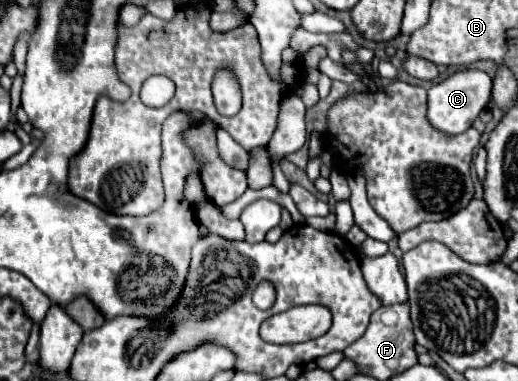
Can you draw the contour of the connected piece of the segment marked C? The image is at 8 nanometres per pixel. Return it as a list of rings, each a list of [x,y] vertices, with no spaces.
[[[479,69],[457,71],[451,77],[447,77],[445,81],[441,81],[429,89],[427,119],[439,131],[445,131],[451,135],[463,133],[473,125],[477,115],[485,109],[485,105],[489,103],[489,97],[491,97],[491,77],[485,71],[479,71]]]

